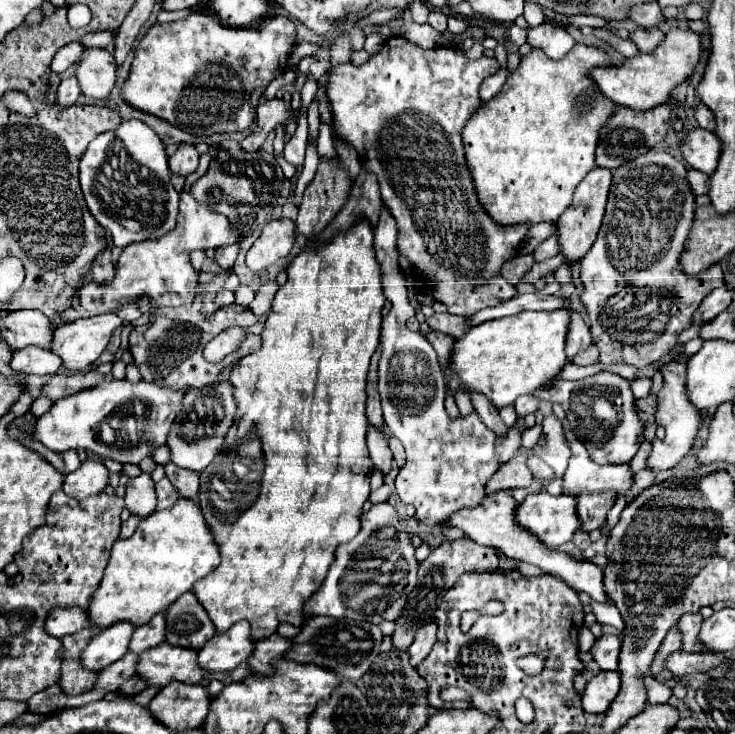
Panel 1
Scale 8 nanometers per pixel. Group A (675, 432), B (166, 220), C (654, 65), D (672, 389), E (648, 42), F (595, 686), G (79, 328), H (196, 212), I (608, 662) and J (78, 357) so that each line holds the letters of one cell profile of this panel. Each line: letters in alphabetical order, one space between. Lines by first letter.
A D
B
C
E
F
G J
H
I

